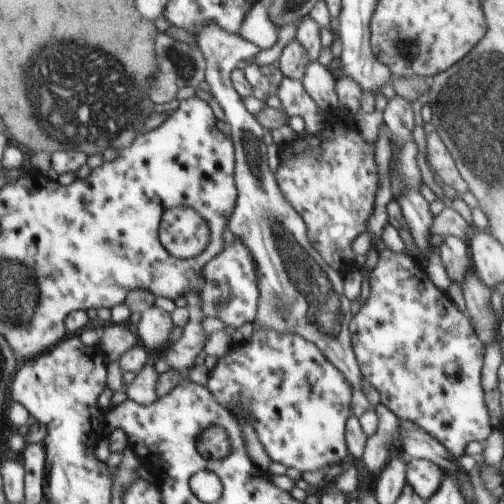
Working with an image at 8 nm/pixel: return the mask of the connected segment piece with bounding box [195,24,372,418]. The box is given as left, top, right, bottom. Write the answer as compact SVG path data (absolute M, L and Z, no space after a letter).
M214 24L203 26L195 34L197 45L206 59L205 80L212 96L224 110L235 146L237 199L227 225L232 234L241 239L255 262L260 298L256 316L251 322L254 331L290 333L313 342L351 384L351 412L360 418L372 406L361 389L363 376L349 334L353 315L350 301L343 293L343 276L314 248L307 235L305 220L278 186L275 174L268 167L267 146L262 139L264 127L246 110L243 98L231 81L236 64L254 57L260 49L253 42Z

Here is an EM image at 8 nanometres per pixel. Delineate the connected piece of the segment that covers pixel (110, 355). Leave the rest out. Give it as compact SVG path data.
M108 324L100 330L100 348L104 352L105 360L113 363L119 360L124 352L137 345L139 338L133 328L123 324Z

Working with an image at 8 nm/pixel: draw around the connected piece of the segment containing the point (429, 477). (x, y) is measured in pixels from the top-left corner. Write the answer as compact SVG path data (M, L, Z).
M408 459L406 480L420 498L427 501L442 484L445 471L426 459Z

